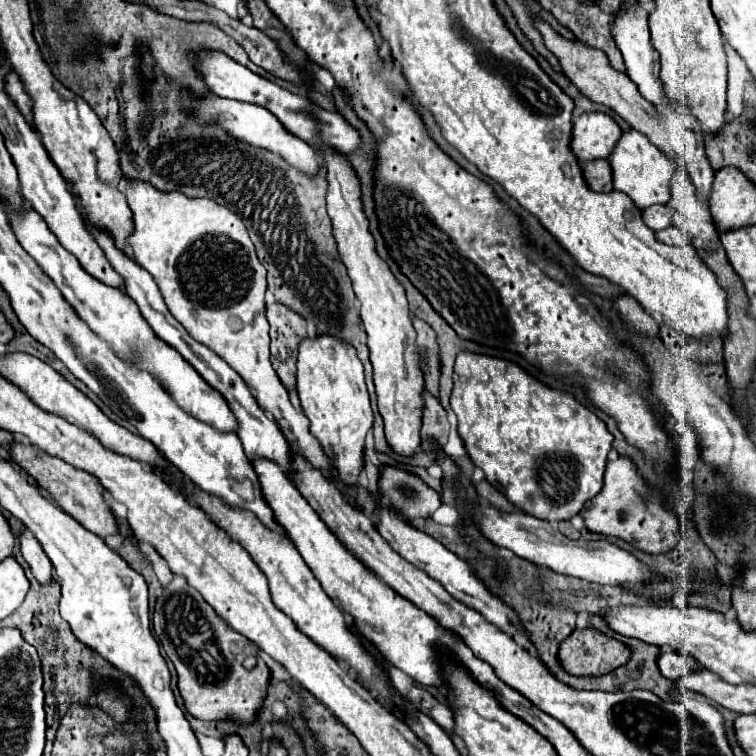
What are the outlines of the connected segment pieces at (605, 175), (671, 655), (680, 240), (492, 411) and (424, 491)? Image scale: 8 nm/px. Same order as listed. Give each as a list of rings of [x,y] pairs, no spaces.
[[[598,159],[598,161],[590,161],[584,165],[584,177],[586,183],[594,189],[594,191],[612,191],[612,169],[608,159]]]
[[[664,649],[662,655],[658,657],[658,667],[660,667],[660,673],[668,679],[682,679],[682,675],[686,673],[692,673],[692,671],[700,671],[702,665],[698,665],[698,661],[690,659],[690,657],[684,657],[680,653],[674,653],[674,649]]]
[[[674,225],[668,227],[666,231],[658,231],[656,237],[658,237],[658,241],[670,243],[670,245],[680,245],[680,247],[690,245],[690,237],[688,237],[682,229],[678,229],[678,227],[674,227]]]
[[[462,351],[454,365],[450,405],[458,417],[458,435],[472,463],[522,511],[546,521],[570,519],[602,489],[608,451],[612,449],[614,437],[604,421],[588,411],[572,393],[544,385],[526,369],[502,357]]]
[[[398,465],[378,467],[378,491],[380,497],[408,521],[428,519],[442,505],[440,495],[432,487]]]

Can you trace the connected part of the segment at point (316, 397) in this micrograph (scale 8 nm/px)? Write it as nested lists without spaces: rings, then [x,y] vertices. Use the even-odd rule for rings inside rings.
[[[316,335],[316,337],[304,337],[298,345],[298,373],[296,373],[296,385],[300,403],[304,409],[304,415],[310,419],[310,433],[320,441],[324,453],[332,459],[336,471],[336,477],[344,483],[352,483],[358,479],[362,469],[362,455],[366,445],[366,433],[372,427],[372,409],[368,401],[368,391],[364,383],[364,369],[354,353],[352,345],[346,345],[346,341],[338,341],[330,335]]]

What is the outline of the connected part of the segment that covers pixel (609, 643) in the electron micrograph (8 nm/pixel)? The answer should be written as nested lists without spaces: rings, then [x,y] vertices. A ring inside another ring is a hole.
[[[594,627],[572,631],[560,645],[560,661],[572,675],[602,675],[630,659],[630,647]]]

